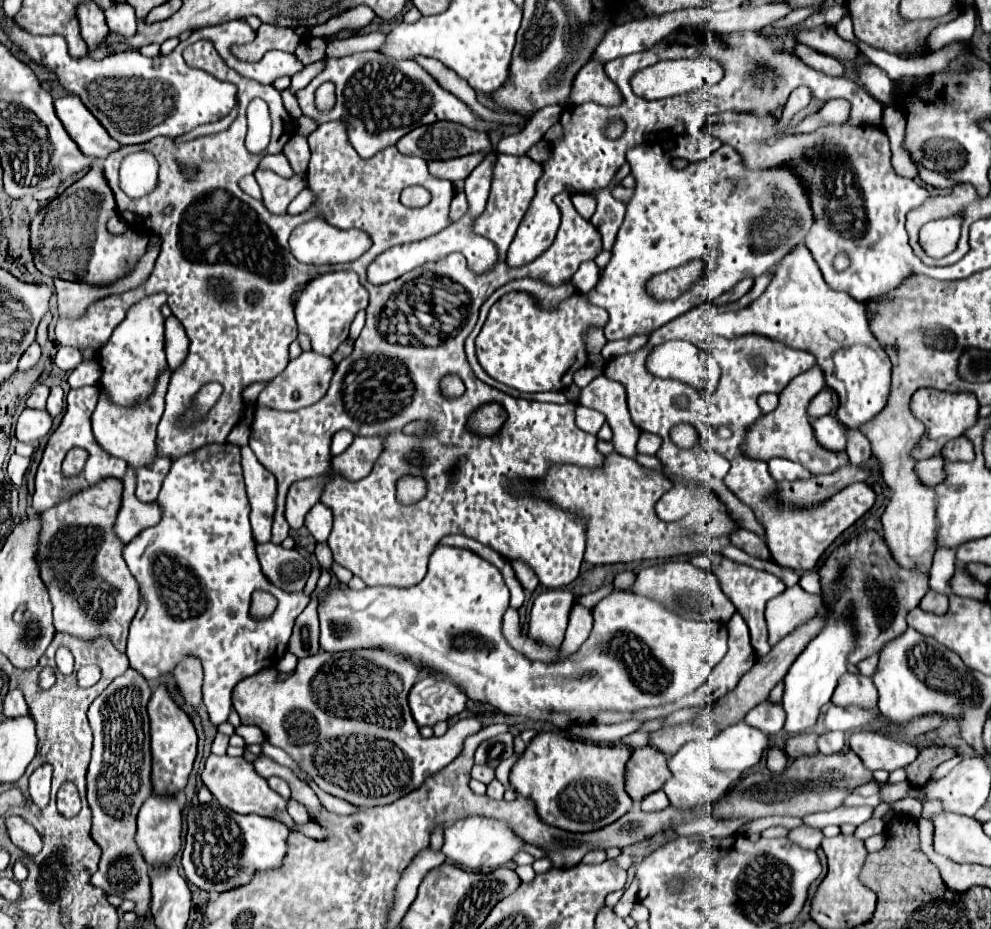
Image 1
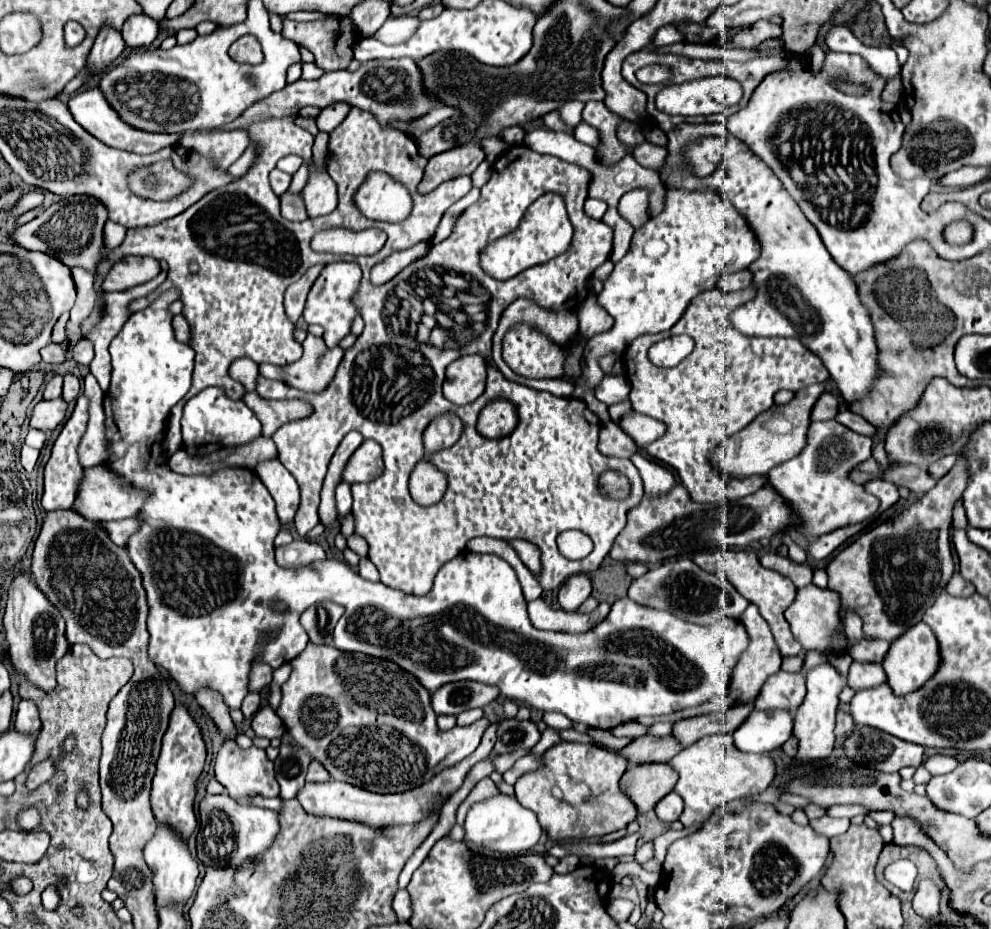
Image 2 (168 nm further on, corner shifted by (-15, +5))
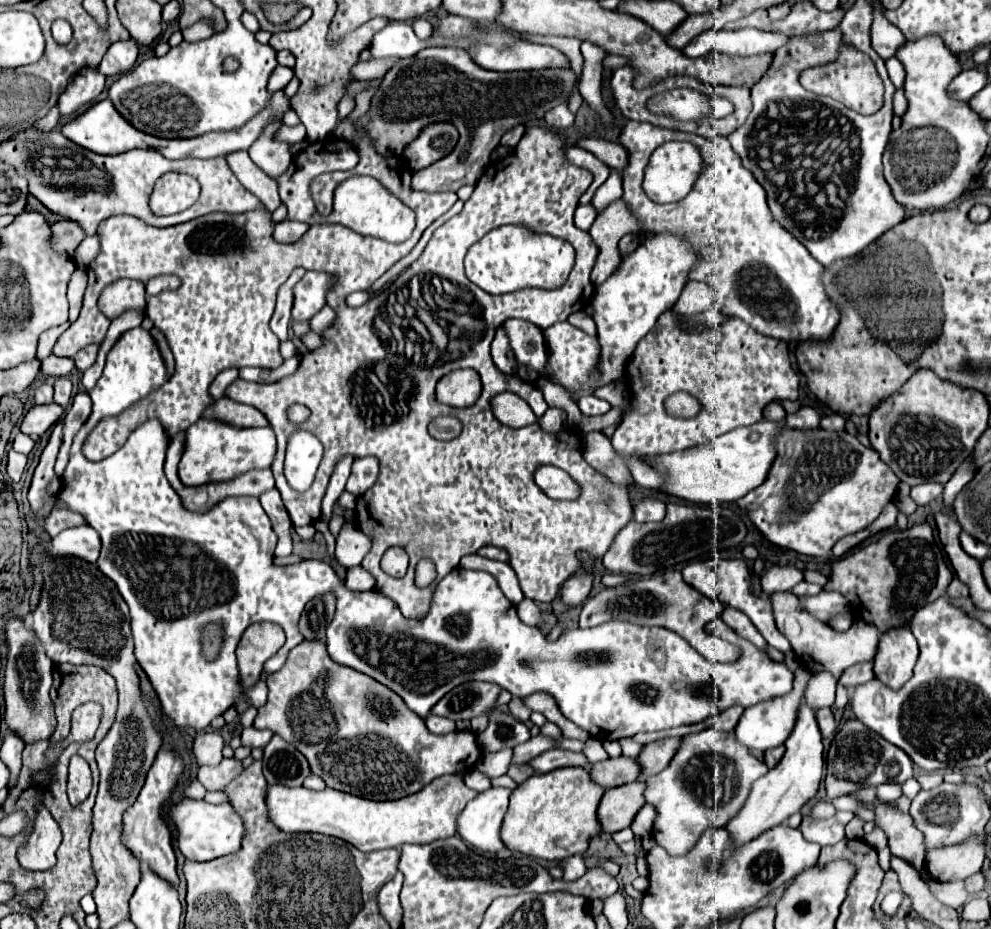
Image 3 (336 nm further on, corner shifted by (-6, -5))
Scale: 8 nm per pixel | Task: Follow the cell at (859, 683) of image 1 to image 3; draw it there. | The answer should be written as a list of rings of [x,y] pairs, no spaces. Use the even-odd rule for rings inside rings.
[[[862,662],[862,664],[854,664],[850,668],[844,670],[844,674],[840,676],[840,684],[844,684],[846,688],[856,688],[858,684],[864,684],[864,682],[870,682],[874,678],[874,672],[872,672],[872,662]]]

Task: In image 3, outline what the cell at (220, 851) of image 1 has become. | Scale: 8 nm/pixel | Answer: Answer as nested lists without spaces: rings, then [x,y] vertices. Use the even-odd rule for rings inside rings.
[[[182,798],[180,802],[176,802],[170,808],[168,816],[178,830],[178,838],[176,838],[178,848],[188,860],[206,862],[206,860],[214,860],[216,856],[232,854],[240,848],[244,824],[242,824],[242,818],[238,818],[238,814],[226,802],[224,804],[208,804],[206,800]]]

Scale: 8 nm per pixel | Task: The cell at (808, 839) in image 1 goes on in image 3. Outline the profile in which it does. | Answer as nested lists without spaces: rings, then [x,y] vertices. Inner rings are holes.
[[[804,816],[800,832],[808,842],[816,842],[820,846],[832,846],[844,838],[844,824],[840,824],[836,818]]]

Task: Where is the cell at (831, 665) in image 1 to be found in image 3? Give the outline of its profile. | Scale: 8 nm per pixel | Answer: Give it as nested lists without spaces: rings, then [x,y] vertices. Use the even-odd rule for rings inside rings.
[[[802,702],[796,728],[786,740],[786,752],[782,760],[776,764],[776,768],[768,770],[762,778],[758,778],[752,784],[750,796],[746,798],[742,810],[726,824],[726,830],[730,832],[730,840],[736,846],[740,846],[746,844],[748,840],[754,840],[758,832],[766,832],[776,824],[784,824],[794,812],[800,812],[810,798],[814,798],[820,786],[822,772],[824,772],[822,734],[818,722],[814,720],[814,710]]]

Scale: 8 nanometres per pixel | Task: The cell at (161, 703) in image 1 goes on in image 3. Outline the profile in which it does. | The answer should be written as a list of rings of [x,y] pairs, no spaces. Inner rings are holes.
[[[162,748],[148,772],[146,784],[140,790],[140,796],[136,798],[136,802],[124,812],[124,830],[122,830],[122,844],[140,860],[140,864],[144,864],[146,868],[150,868],[156,876],[160,876],[162,880],[166,880],[168,884],[172,884],[174,888],[178,888],[178,874],[176,874],[176,856],[172,850],[172,834],[166,826],[166,822],[162,820],[162,802],[166,802],[182,774],[182,758],[168,748]]]

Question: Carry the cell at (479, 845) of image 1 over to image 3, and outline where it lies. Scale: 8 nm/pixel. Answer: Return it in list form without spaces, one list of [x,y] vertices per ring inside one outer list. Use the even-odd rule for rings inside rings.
[[[488,788],[468,802],[458,818],[460,838],[484,852],[506,850],[500,840],[500,826],[508,810],[510,788]]]

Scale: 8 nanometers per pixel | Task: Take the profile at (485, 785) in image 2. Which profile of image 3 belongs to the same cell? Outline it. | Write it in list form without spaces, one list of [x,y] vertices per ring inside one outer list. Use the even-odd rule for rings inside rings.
[[[478,770],[468,772],[468,774],[464,776],[464,782],[466,782],[468,788],[472,788],[472,790],[476,790],[476,792],[482,792],[482,790],[490,788],[490,778],[488,778],[486,774],[478,772]]]

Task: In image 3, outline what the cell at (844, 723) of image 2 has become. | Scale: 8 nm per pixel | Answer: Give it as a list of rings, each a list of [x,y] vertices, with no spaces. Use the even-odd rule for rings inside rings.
[[[820,708],[816,710],[816,720],[818,720],[818,726],[820,726],[820,732],[822,736],[830,736],[834,730],[836,730],[836,722],[834,722],[834,716],[832,716],[832,710],[830,708]]]

